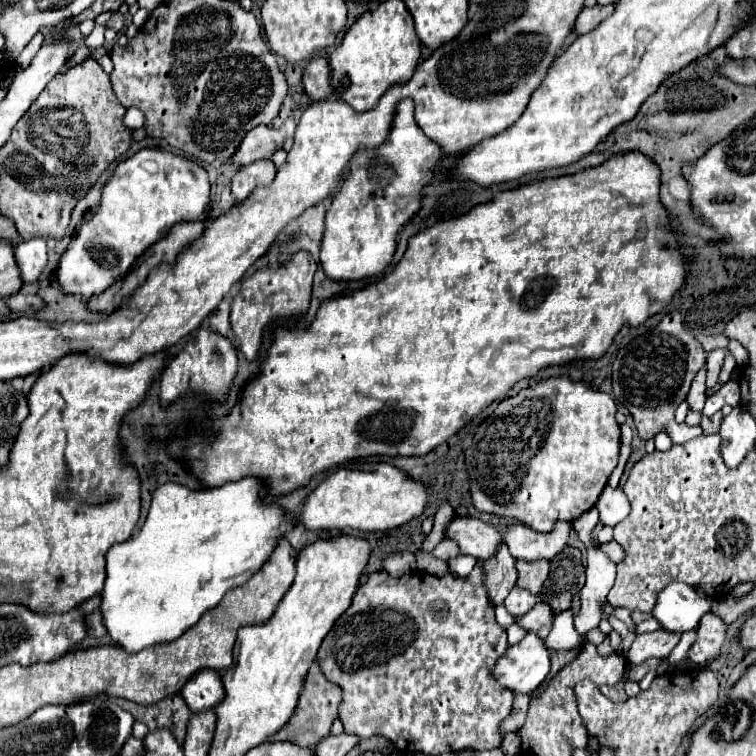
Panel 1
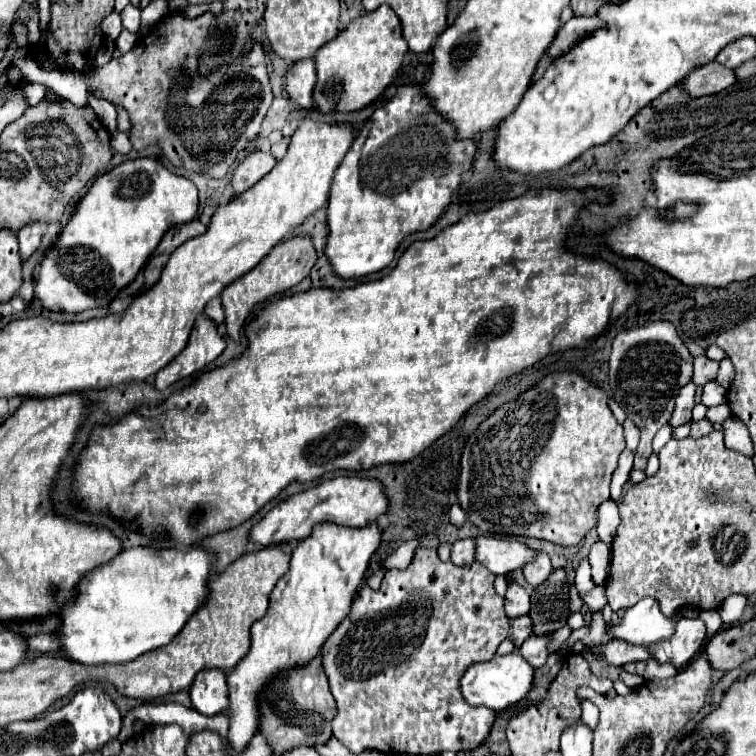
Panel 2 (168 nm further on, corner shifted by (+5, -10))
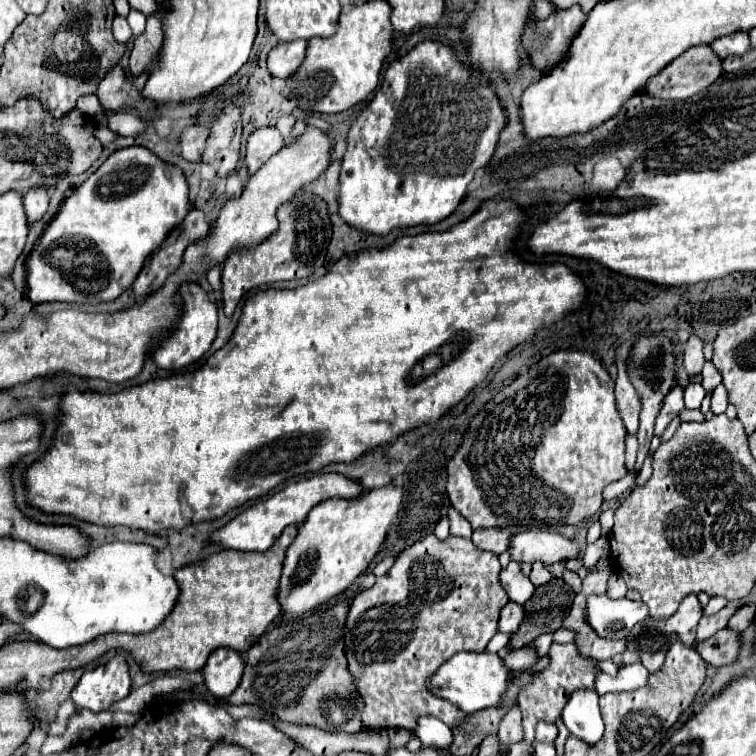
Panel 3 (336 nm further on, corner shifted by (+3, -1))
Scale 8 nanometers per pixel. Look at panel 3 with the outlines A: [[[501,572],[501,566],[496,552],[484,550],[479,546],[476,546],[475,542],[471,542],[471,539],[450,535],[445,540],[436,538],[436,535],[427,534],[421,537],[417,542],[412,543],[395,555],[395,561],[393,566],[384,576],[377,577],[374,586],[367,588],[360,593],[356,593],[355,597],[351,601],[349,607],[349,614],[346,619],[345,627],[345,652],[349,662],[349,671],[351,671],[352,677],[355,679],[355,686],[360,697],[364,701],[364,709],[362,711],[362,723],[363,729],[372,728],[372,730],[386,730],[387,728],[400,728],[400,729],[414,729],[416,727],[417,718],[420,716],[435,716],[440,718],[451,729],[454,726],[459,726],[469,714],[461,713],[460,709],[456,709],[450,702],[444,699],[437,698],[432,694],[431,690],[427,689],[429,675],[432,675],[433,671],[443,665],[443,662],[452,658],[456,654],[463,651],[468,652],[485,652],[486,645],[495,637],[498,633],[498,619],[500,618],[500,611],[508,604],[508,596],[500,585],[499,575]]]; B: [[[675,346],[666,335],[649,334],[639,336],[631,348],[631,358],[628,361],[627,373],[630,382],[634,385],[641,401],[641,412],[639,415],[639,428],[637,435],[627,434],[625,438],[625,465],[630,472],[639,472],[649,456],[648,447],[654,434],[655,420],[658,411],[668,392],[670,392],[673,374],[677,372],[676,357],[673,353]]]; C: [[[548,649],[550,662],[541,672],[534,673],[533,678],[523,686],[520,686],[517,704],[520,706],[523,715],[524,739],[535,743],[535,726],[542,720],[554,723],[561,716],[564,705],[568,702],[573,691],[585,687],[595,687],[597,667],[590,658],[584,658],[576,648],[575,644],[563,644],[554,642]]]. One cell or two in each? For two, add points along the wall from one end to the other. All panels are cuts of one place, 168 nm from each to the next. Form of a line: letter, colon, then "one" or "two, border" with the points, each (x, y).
A: one
B: two, border (637, 435), (636, 456), (630, 470)
C: one

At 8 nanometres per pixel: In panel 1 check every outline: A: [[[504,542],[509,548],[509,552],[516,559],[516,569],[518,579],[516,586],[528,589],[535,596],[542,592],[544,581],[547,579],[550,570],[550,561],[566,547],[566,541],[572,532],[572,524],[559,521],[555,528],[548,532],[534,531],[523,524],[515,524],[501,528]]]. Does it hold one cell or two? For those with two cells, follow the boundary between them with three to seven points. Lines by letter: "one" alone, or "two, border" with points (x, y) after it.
A: two, border (516, 560), (532, 561), (545, 559), (549, 562)

